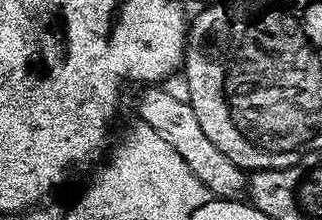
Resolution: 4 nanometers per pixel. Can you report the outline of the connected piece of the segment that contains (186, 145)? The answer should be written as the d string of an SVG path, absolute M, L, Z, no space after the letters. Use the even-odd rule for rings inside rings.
M156 84L141 89L143 91L136 100L137 117L160 132L160 136L176 148L181 158L192 168L193 174L205 184L209 193L222 200L236 200L243 197L248 188L245 171L241 170L230 157L224 155L220 148L212 144L212 140L205 135L204 128L200 127L200 120L197 119L189 101L180 100L164 89L166 88Z

